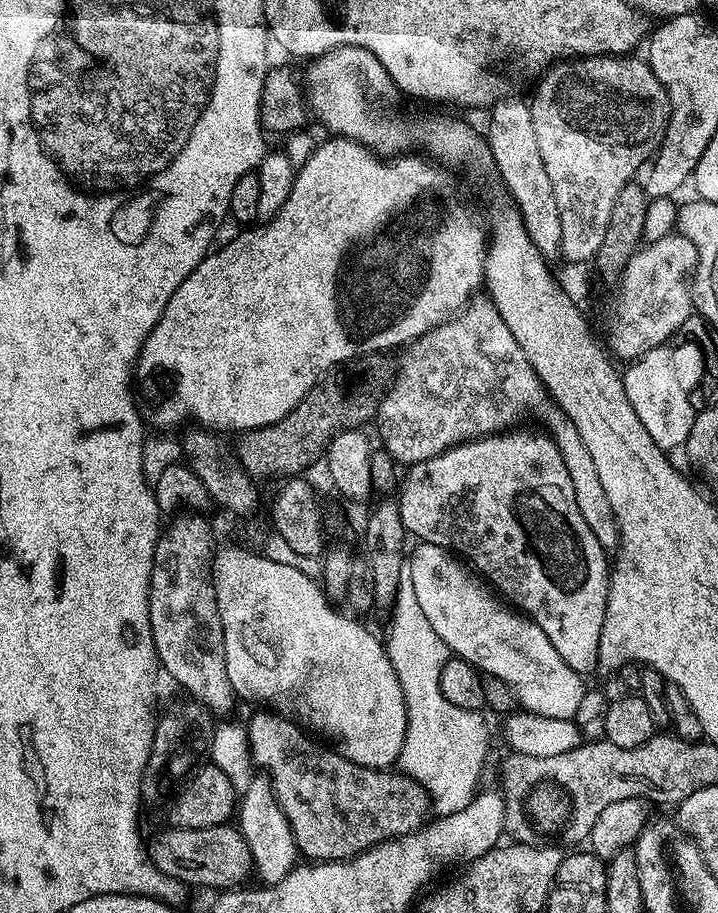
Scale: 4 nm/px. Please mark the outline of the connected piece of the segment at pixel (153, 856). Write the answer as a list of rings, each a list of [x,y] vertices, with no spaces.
[[[224,823],[210,828],[182,829],[167,827],[152,838],[146,847],[149,860],[168,877],[178,878],[189,887],[230,890],[237,887],[252,872],[252,856],[241,831]]]

